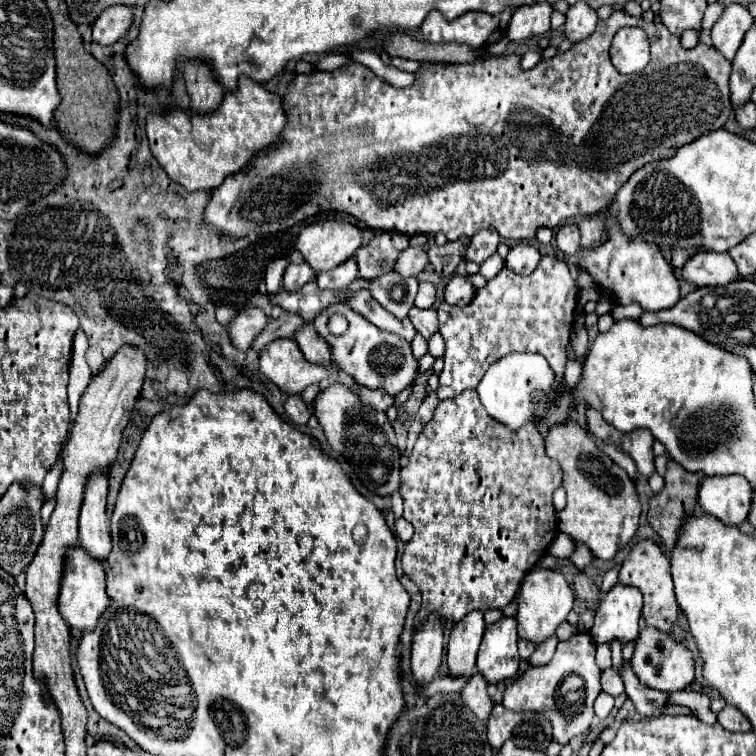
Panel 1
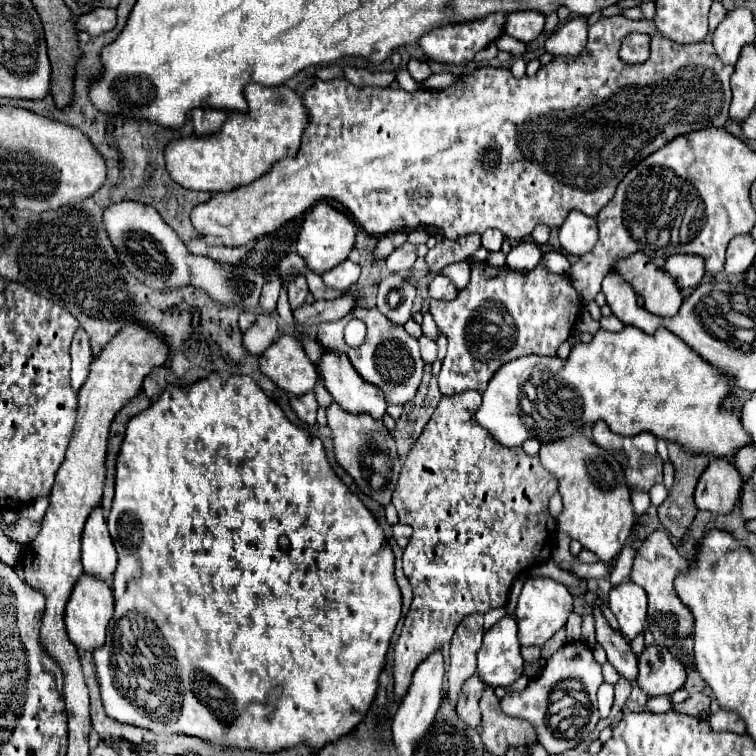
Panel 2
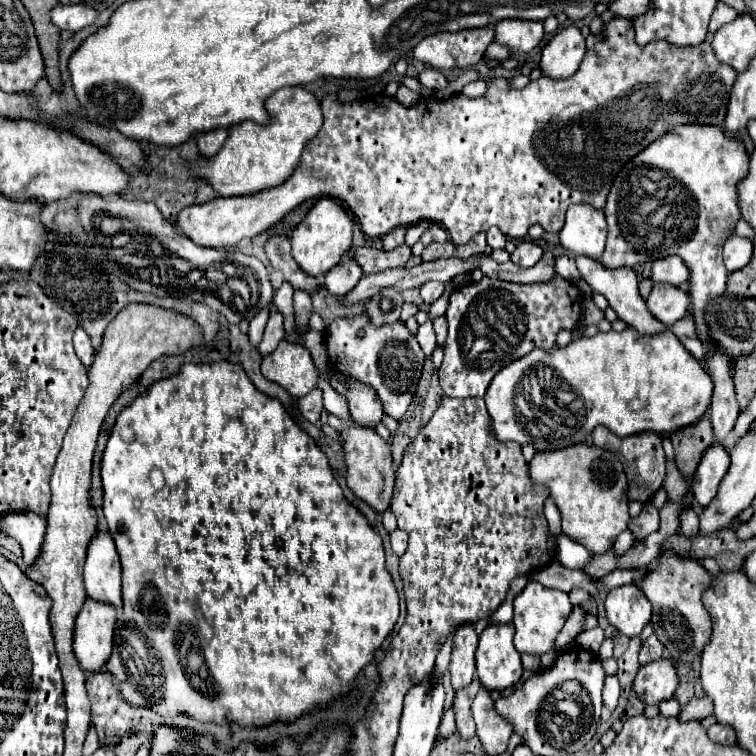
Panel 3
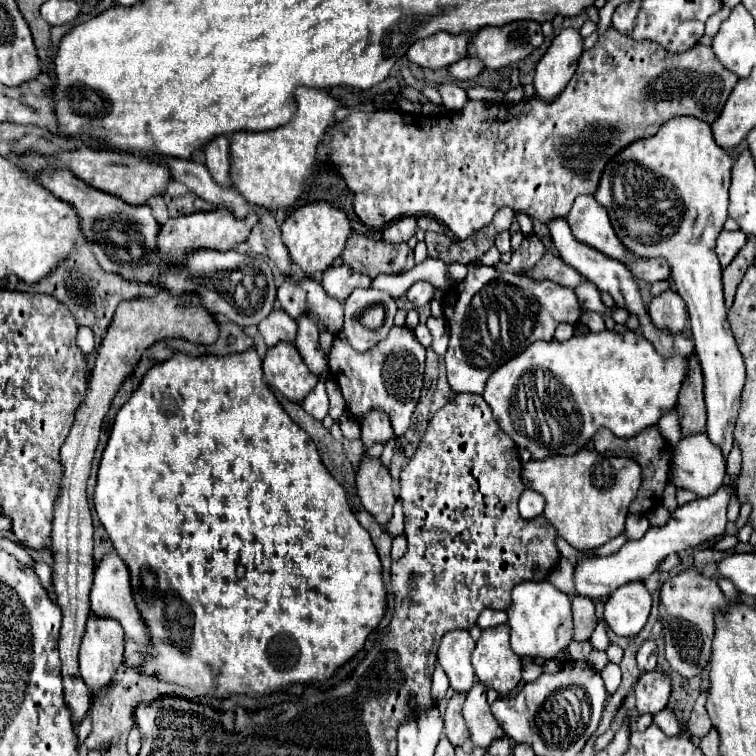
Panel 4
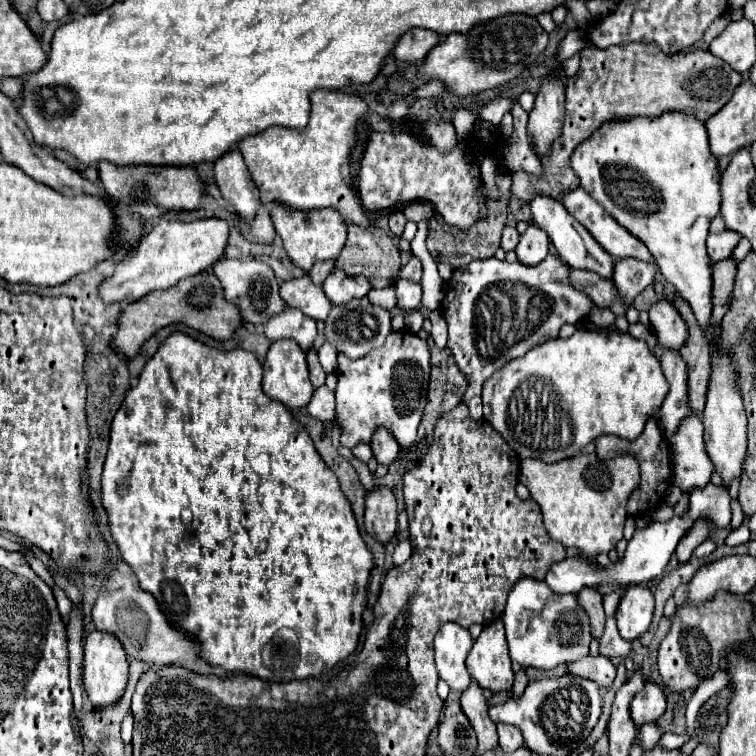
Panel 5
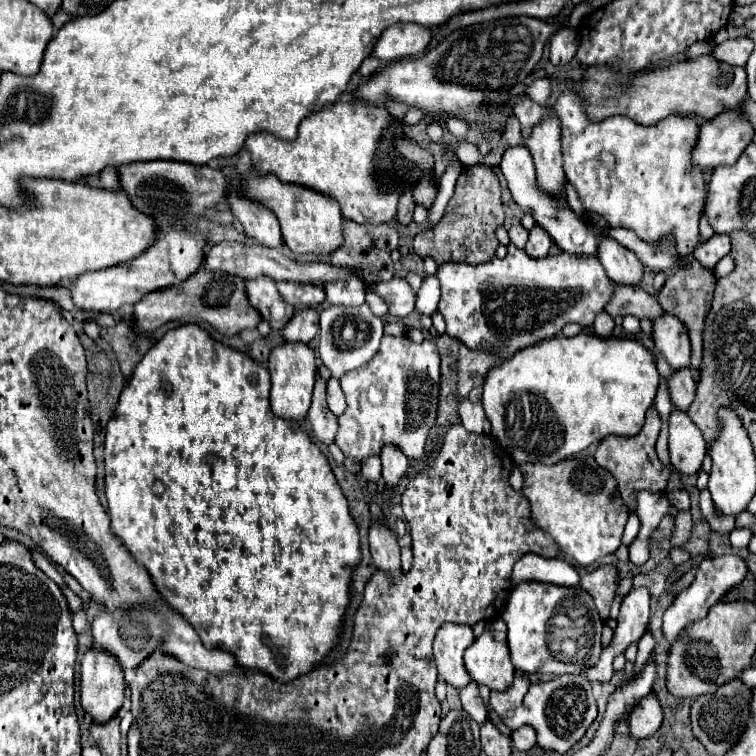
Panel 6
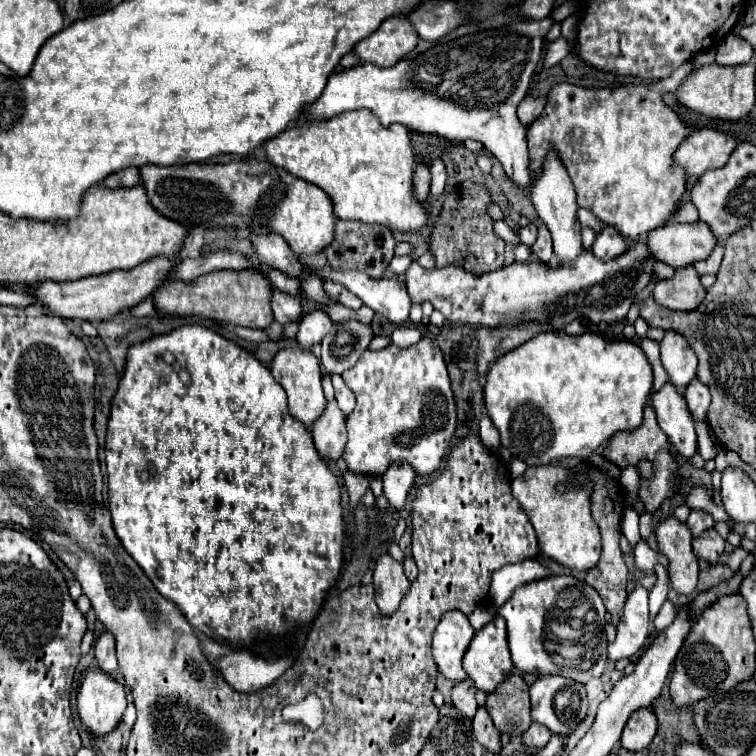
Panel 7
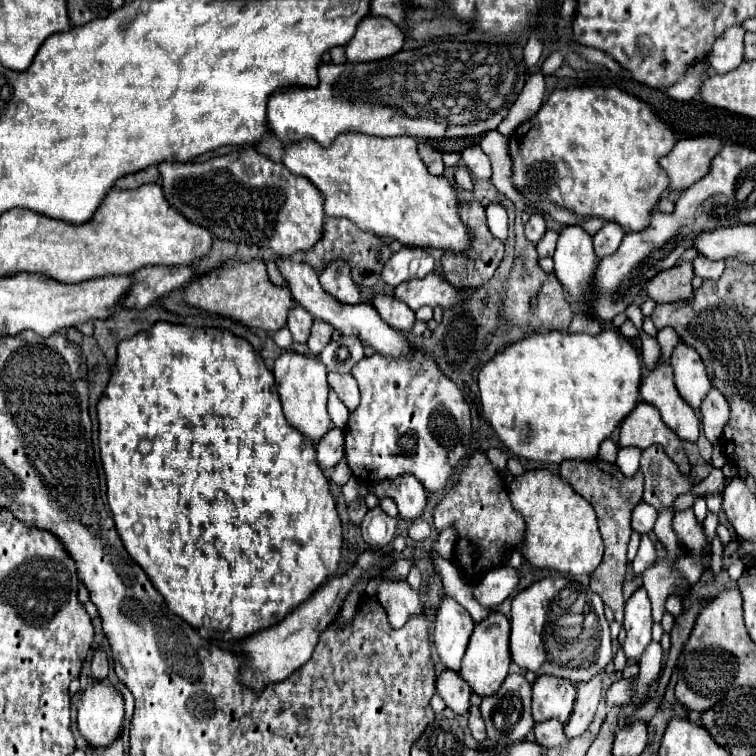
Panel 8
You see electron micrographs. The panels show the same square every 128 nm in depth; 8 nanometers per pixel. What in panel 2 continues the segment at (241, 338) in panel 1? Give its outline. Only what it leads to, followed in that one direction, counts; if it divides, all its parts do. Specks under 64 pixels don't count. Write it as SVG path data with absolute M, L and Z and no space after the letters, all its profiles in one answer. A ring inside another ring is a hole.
M258 314L256 320L250 324L250 328L244 330L242 338L244 348L250 354L262 354L274 342L274 338L278 338L278 324L272 316Z

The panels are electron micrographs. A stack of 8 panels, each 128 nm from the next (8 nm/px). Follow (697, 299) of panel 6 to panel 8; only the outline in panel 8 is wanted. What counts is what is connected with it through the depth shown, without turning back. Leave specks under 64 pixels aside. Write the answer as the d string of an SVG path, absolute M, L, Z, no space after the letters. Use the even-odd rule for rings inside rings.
M684 262L680 266L662 272L660 276L654 276L646 284L646 292L654 302L668 302L668 304L688 302L694 296L692 278L694 278L692 264Z

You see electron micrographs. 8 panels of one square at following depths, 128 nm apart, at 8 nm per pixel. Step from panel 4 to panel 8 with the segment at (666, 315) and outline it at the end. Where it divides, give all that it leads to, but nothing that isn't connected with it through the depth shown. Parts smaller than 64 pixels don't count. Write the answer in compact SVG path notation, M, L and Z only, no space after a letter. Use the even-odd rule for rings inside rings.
M678 342L676 348L672 350L668 364L674 370L674 384L680 396L694 410L698 410L700 400L704 400L704 392L708 392L708 388L712 386L704 362L700 360L700 354L692 346Z

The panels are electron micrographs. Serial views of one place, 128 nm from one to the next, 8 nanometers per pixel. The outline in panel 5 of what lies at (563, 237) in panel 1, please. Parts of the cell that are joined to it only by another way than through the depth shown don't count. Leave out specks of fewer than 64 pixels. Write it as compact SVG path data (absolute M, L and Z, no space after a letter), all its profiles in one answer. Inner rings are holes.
M576 188L564 196L562 204L566 210L592 234L592 238L616 260L624 258L636 258L642 262L650 262L652 254L640 240L634 240L630 232L620 228L604 208L596 200L592 200L582 188Z

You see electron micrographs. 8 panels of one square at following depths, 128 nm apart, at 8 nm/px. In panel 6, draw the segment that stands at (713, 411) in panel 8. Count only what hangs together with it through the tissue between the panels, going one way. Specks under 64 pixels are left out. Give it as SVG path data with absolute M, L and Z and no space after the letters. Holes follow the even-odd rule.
M690 368L674 370L672 376L668 378L668 392L670 392L672 406L680 412L686 412L696 396L696 380L692 370Z

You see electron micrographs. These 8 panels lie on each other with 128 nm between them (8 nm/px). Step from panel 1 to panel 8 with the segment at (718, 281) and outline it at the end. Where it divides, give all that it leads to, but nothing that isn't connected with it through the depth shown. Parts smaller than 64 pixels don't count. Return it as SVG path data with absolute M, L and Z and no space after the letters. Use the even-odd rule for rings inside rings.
M604 222L604 226L598 230L598 234L592 238L594 240L594 250L598 258L610 256L618 250L620 242L624 238L624 230L620 224L614 222Z

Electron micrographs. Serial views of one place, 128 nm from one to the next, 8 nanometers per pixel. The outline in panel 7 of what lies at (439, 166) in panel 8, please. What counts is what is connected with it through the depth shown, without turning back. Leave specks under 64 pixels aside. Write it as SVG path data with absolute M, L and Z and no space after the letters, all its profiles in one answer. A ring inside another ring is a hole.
M418 164L414 170L414 186L412 186L412 194L416 196L416 200L426 200L430 190L430 170L426 164Z

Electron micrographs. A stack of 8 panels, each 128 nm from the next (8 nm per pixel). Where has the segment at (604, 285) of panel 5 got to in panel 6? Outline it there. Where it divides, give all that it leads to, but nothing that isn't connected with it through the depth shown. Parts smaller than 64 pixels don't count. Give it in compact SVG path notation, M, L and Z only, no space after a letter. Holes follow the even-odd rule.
M618 286L608 304L604 306L604 310L610 316L632 314L636 318L650 318L650 320L664 314L656 296L650 296L648 292L636 286Z

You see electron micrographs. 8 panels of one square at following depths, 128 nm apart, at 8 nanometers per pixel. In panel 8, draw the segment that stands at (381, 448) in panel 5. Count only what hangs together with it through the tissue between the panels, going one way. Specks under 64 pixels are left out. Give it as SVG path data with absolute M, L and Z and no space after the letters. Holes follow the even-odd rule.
M402 474L396 480L376 484L374 494L378 498L392 498L398 506L400 518L406 518L408 522L418 518L426 506L426 490L412 474Z

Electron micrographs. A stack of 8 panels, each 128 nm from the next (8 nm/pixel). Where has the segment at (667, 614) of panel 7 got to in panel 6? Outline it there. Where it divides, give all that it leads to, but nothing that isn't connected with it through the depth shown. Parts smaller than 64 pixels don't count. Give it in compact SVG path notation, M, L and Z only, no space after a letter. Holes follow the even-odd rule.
M646 632L640 642L638 642L638 656L636 656L636 662L634 662L634 676L638 676L644 666L648 664L650 656L652 656L652 648L654 648L654 638L650 632Z

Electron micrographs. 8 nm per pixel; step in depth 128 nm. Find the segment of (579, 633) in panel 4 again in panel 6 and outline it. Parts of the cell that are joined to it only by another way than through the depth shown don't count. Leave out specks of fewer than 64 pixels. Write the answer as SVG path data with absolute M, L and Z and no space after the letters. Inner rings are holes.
M600 566L580 578L580 588L584 588L594 598L596 610L606 624L608 610L618 588L618 572L612 566Z

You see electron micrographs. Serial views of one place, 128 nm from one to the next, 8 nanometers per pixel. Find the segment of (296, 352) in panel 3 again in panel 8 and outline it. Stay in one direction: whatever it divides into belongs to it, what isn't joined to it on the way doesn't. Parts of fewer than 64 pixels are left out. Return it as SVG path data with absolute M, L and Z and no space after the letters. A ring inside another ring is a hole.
M284 352L282 356L278 356L272 372L276 378L276 388L278 388L278 394L282 400L286 420L296 430L300 430L304 436L312 438L314 442L320 440L320 436L324 436L324 432L328 432L328 428L332 428L330 416L326 412L326 396L328 396L330 386L326 380L328 370L324 368L324 364L320 364L320 360L312 358L312 356Z

